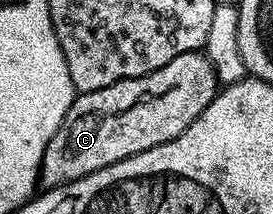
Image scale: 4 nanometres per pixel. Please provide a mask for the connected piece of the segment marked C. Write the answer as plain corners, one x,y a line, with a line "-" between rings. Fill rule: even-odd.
198,51
175,55
171,63
142,77
116,81
111,83
111,87
103,87
99,91
77,93
59,131
55,131
51,143
47,143
47,151
43,151
40,184
45,189
66,185
103,167
111,167
111,163
119,163
131,155
139,155
139,151
147,151
151,147
159,147
159,143
175,139
213,102
218,92
217,72
204,52

